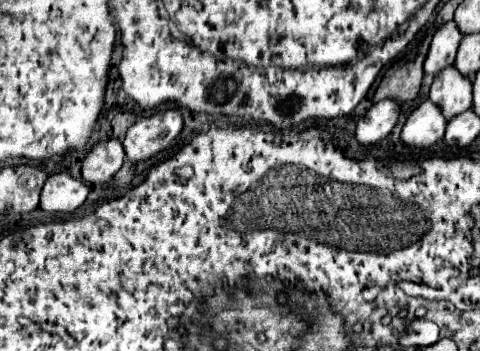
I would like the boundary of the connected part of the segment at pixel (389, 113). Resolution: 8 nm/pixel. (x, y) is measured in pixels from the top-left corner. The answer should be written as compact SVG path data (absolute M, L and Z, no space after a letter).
M382 100L374 104L364 118L356 124L356 140L360 144L374 144L386 138L400 114L400 106L394 100Z

